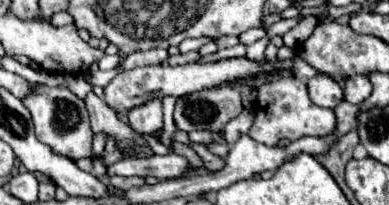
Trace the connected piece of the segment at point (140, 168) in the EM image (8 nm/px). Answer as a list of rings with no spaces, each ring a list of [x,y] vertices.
[[[177,154],[167,156],[151,156],[151,158],[129,158],[115,162],[109,168],[109,174],[117,176],[155,176],[157,180],[169,180],[169,178],[181,178],[191,174],[193,168],[189,168],[189,160]]]

